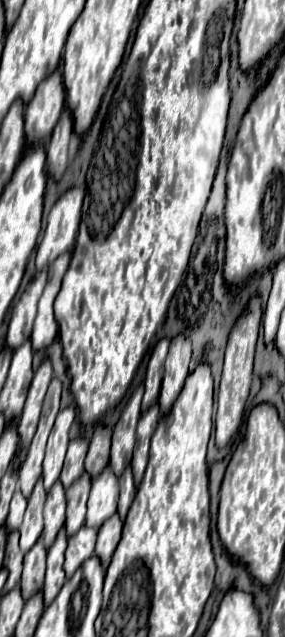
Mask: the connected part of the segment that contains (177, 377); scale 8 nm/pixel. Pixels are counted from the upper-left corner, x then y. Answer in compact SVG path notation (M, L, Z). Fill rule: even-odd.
M178 335L172 339L170 343L170 351L166 357L166 373L164 373L164 381L162 381L162 391L158 397L158 405L162 411L162 417L170 411L170 407L174 405L176 397L180 395L184 381L188 377L188 363L190 363L190 341L184 335Z

